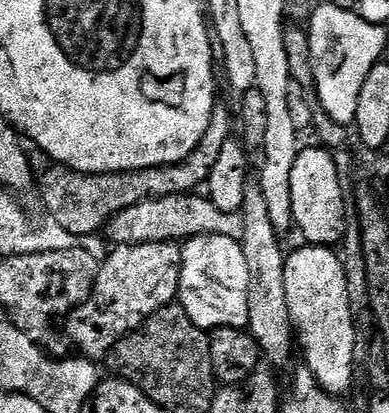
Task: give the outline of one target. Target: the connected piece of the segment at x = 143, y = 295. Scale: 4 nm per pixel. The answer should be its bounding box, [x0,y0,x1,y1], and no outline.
[67,242,183,360]

